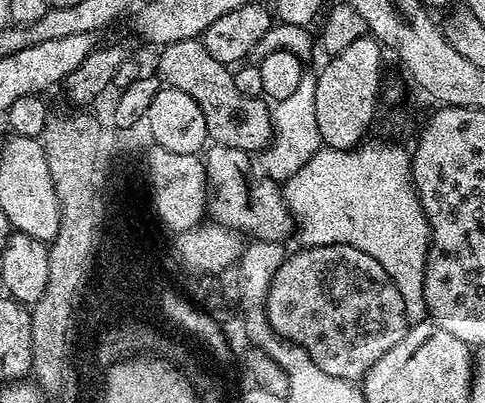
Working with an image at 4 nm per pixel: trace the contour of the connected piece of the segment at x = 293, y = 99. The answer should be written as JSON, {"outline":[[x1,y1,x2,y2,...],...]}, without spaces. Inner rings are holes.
{"outline":[[305,73,302,81,298,81,298,89,294,89,294,93,290,93,290,97,279,100,271,108,272,112,272,142,264,148,262,158,264,158,263,174,269,179,277,181,287,181,290,177,294,177,294,173,298,173,298,169,302,169,302,165,314,157,314,153,321,150,322,140,318,133,318,113,314,113,314,93,316,92,316,75]]}

